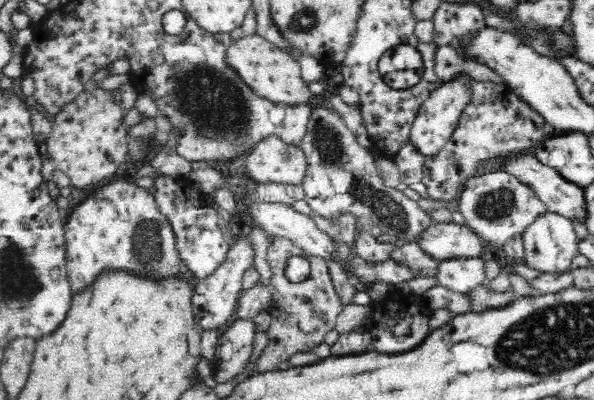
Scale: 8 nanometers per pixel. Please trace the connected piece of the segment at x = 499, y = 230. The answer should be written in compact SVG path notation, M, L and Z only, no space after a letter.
M498 170L469 178L460 194L458 210L465 218L464 224L481 235L485 244L501 248L514 234L522 234L546 206L527 183L509 171Z

